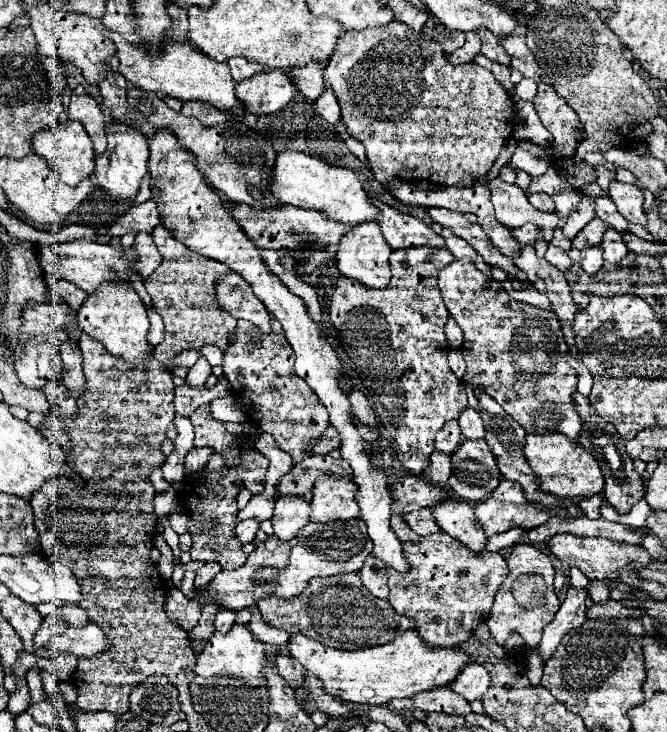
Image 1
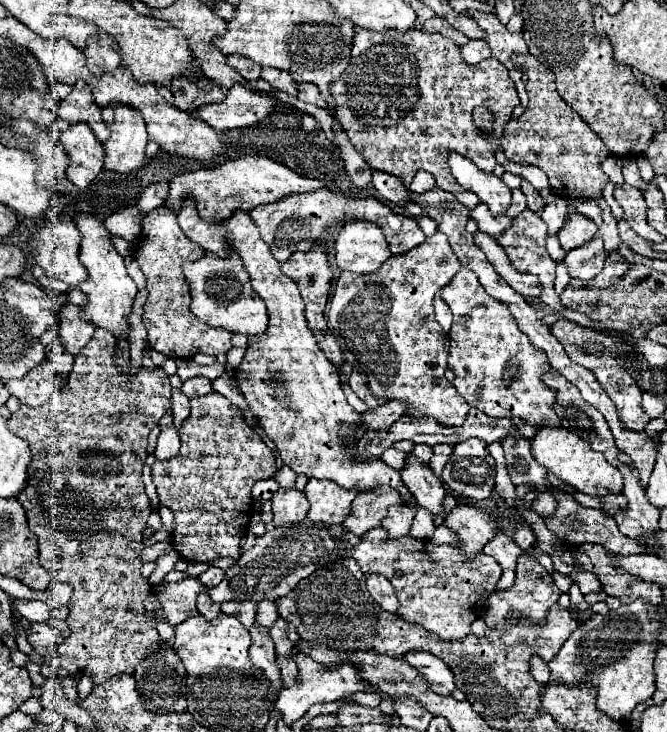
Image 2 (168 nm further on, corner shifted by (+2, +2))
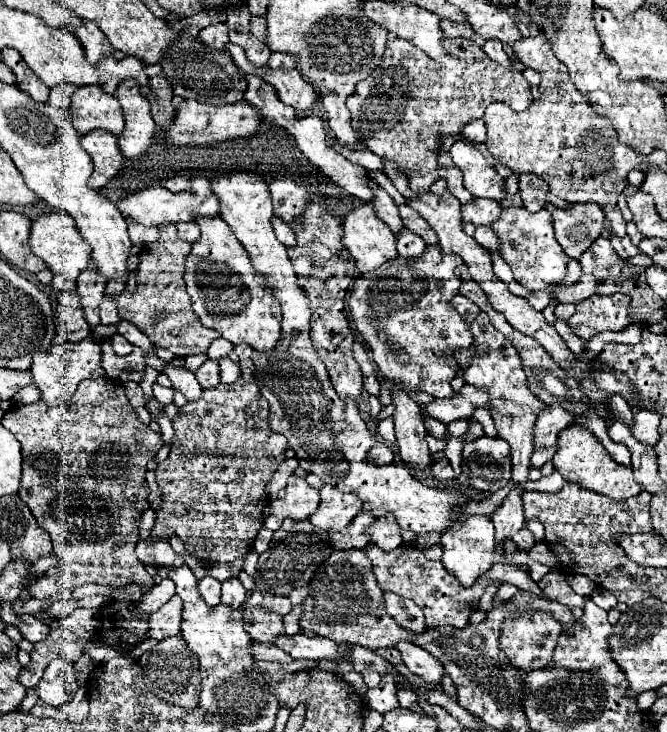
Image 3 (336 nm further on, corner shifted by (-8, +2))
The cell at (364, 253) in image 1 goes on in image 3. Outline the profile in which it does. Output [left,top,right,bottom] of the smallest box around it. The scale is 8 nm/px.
[343,203,397,273]

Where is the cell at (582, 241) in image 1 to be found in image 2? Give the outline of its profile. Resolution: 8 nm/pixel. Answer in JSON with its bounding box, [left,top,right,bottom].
[557,213,597,251]

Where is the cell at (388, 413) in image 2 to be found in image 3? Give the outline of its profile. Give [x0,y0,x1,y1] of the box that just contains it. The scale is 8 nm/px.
[421,385,487,423]

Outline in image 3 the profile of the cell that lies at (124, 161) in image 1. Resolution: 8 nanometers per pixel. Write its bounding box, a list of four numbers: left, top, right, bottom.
[115,81,155,159]

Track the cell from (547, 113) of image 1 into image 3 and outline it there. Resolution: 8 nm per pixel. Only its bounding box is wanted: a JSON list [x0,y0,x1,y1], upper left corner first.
[483,35,645,235]

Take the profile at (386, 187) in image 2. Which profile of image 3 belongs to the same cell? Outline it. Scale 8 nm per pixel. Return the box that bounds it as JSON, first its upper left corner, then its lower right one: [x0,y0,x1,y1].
[335,147,383,171]

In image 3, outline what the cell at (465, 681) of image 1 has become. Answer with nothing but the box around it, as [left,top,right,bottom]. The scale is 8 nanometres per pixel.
[397,641,445,683]

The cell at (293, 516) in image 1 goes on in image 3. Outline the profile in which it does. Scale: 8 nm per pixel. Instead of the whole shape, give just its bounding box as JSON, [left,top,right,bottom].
[264,475,319,531]

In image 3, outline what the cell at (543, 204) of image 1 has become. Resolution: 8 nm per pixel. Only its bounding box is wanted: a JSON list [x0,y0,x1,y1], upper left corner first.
[519,173,547,213]

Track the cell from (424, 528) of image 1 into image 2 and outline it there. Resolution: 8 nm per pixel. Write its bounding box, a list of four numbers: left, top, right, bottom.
[381,505,417,539]

